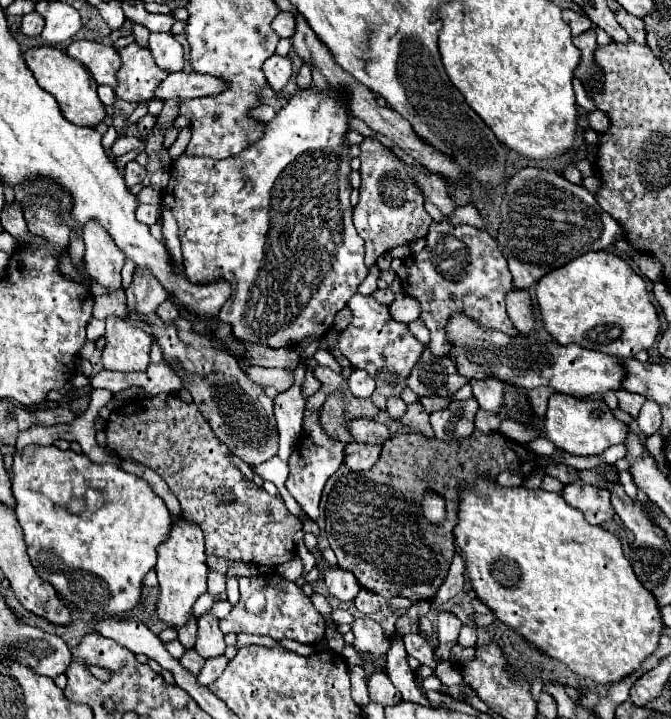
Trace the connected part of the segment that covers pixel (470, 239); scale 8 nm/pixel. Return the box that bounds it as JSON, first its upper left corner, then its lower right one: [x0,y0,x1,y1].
[397,220,519,356]

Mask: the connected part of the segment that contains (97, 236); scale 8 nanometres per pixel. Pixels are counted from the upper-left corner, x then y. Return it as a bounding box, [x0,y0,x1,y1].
[81,224,125,294]

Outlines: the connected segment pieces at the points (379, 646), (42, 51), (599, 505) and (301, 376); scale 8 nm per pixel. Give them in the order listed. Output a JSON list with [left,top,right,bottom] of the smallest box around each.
[[351,618,391,676],[23,46,107,126],[561,482,615,524],[275,359,307,462]]

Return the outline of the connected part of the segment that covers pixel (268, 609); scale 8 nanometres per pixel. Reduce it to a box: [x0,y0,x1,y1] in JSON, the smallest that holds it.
[219,574,325,644]

